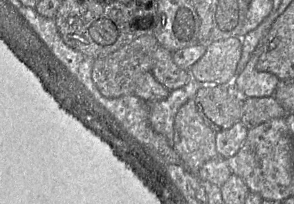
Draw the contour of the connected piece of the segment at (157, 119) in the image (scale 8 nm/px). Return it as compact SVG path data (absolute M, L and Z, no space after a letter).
M192 77L185 86L170 91L166 99L149 102L151 126L156 132L164 135L172 144L175 117L178 110L188 100L194 98L202 86L202 83Z

